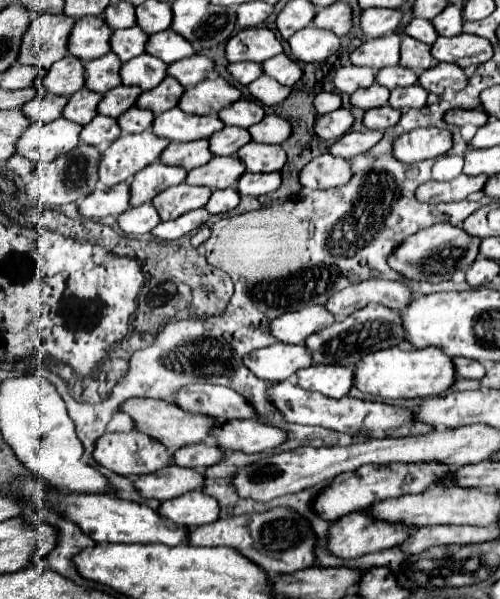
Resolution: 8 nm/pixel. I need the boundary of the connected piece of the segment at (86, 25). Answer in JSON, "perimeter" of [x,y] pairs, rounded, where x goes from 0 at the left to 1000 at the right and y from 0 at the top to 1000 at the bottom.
{"perimeter":[[[166,28],[162,35],[150,35],[142,55],[138,55],[138,92],[158,95],[162,102],[182,102],[194,95],[206,95],[222,85],[218,62],[222,48],[206,35],[206,28]]]}

